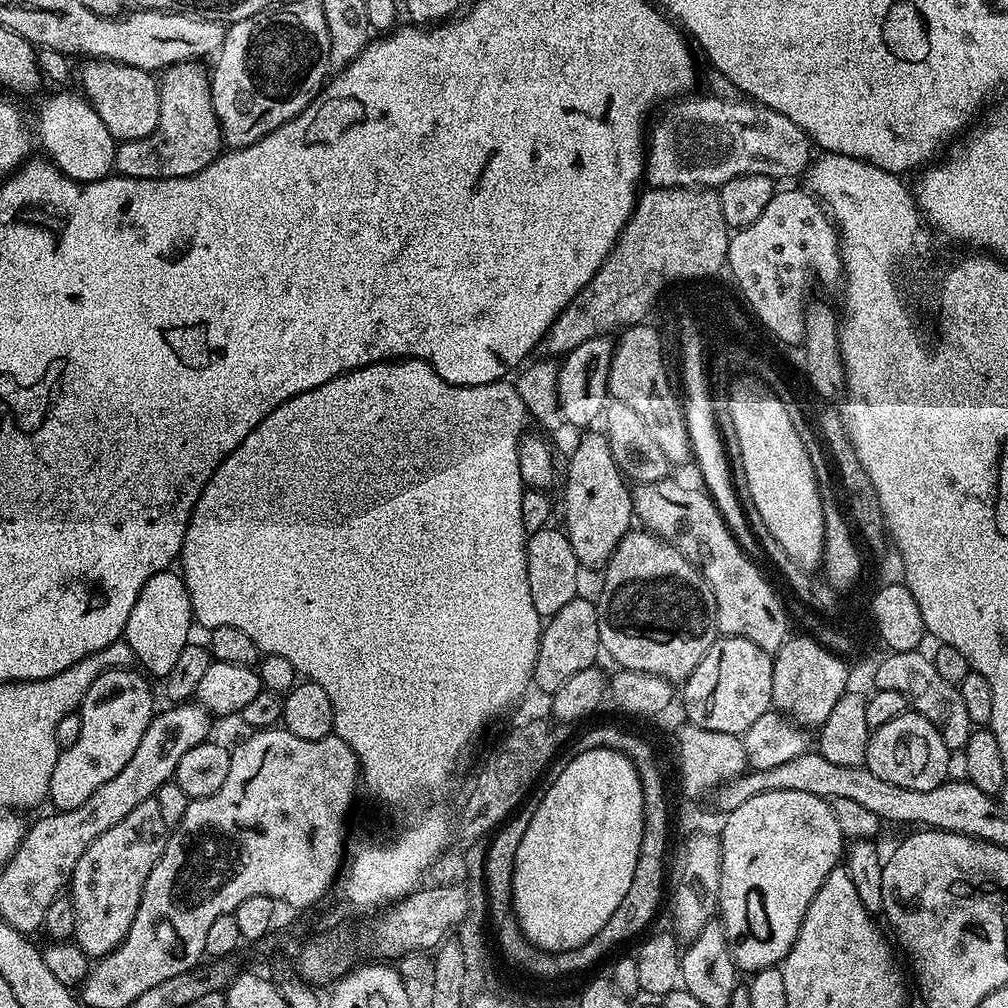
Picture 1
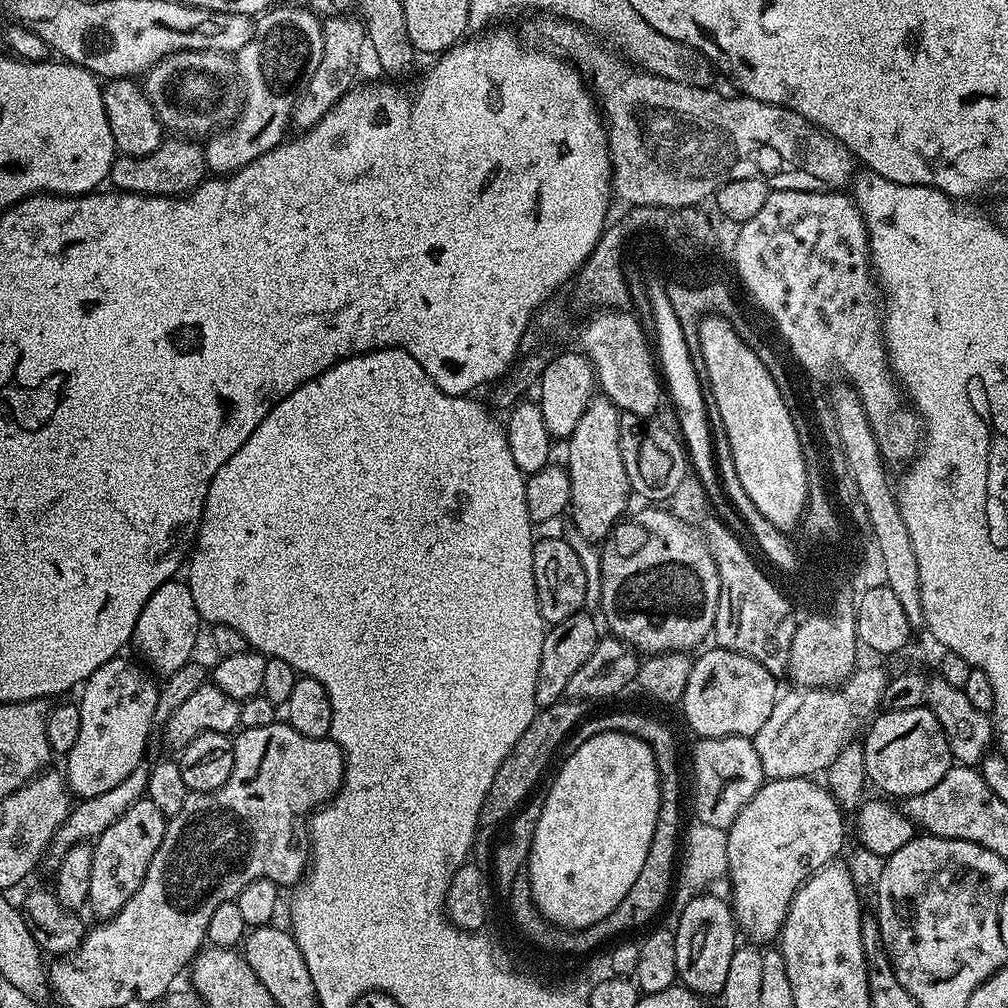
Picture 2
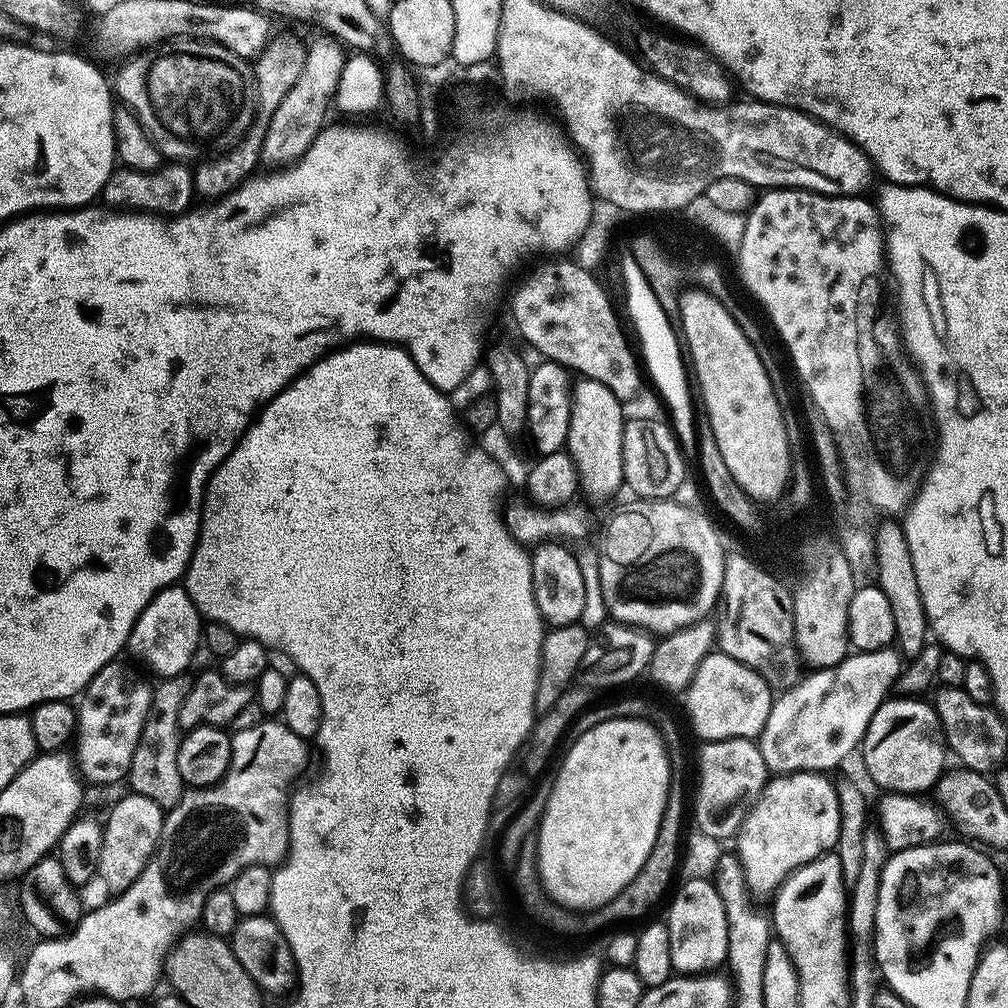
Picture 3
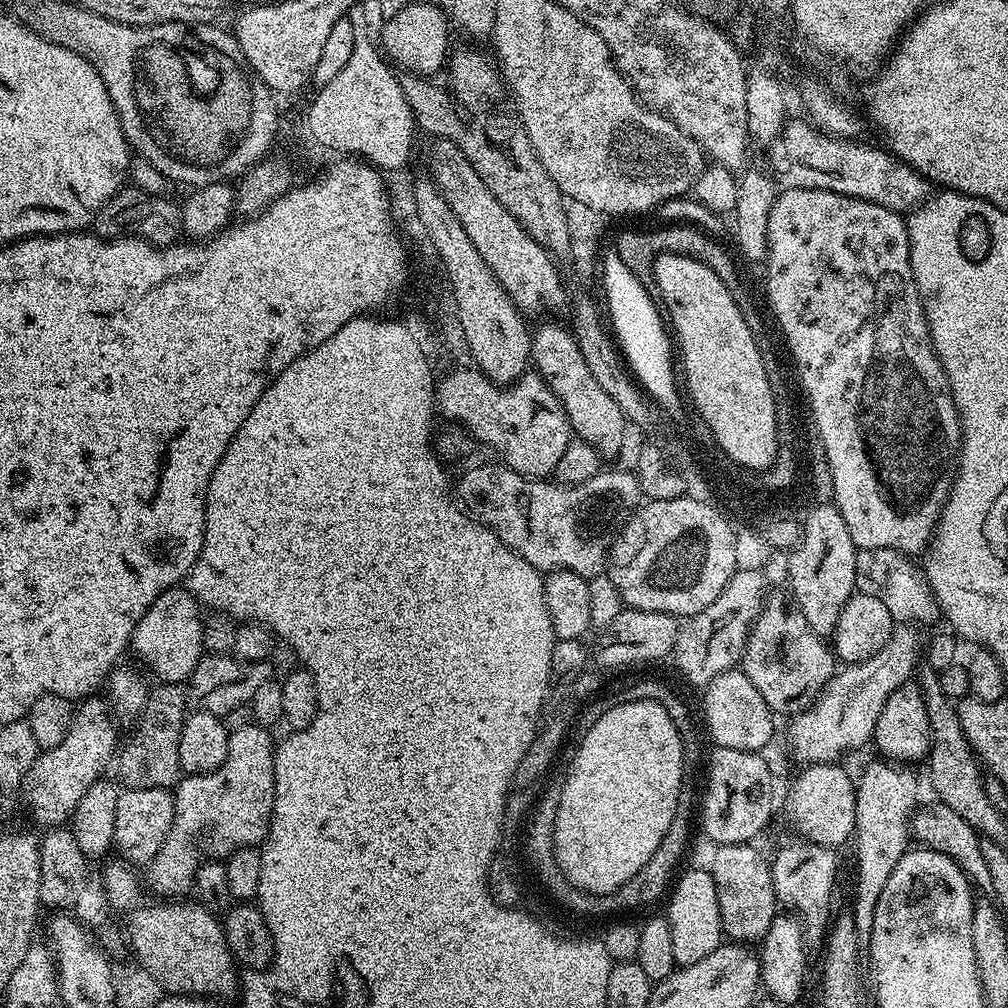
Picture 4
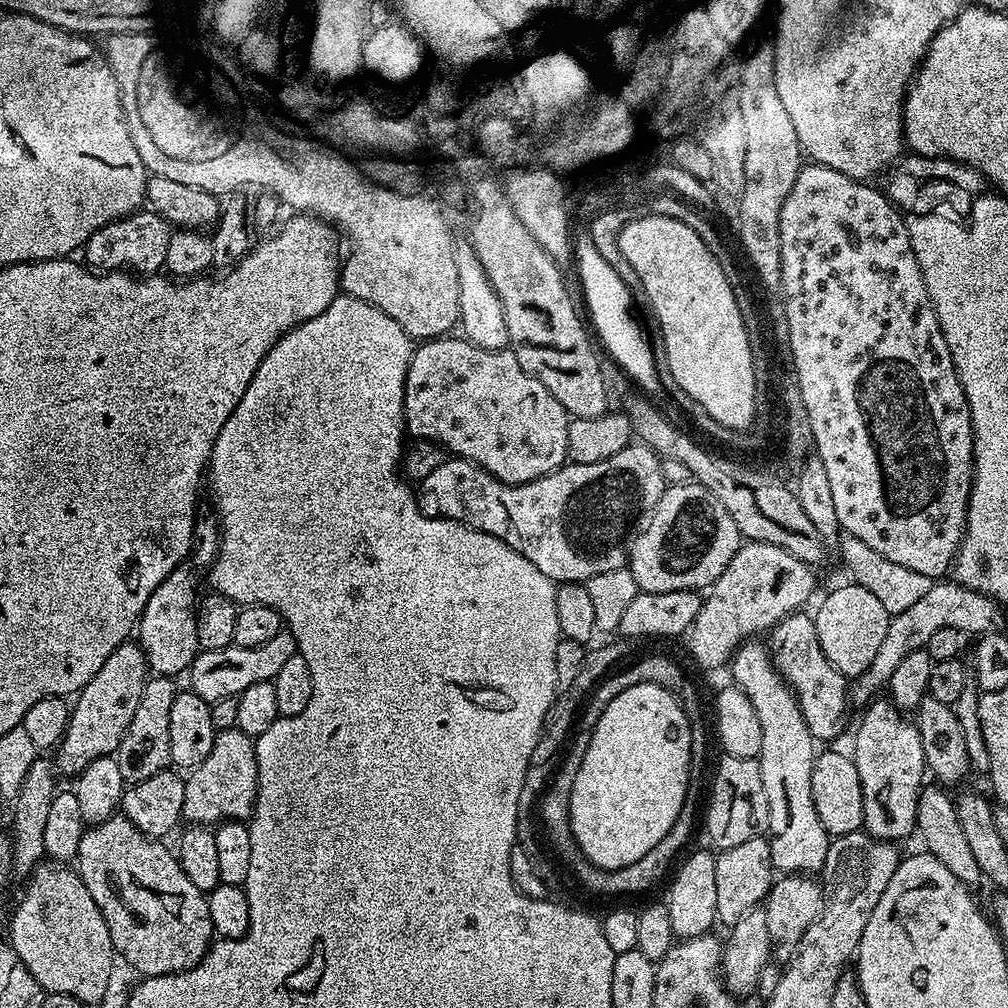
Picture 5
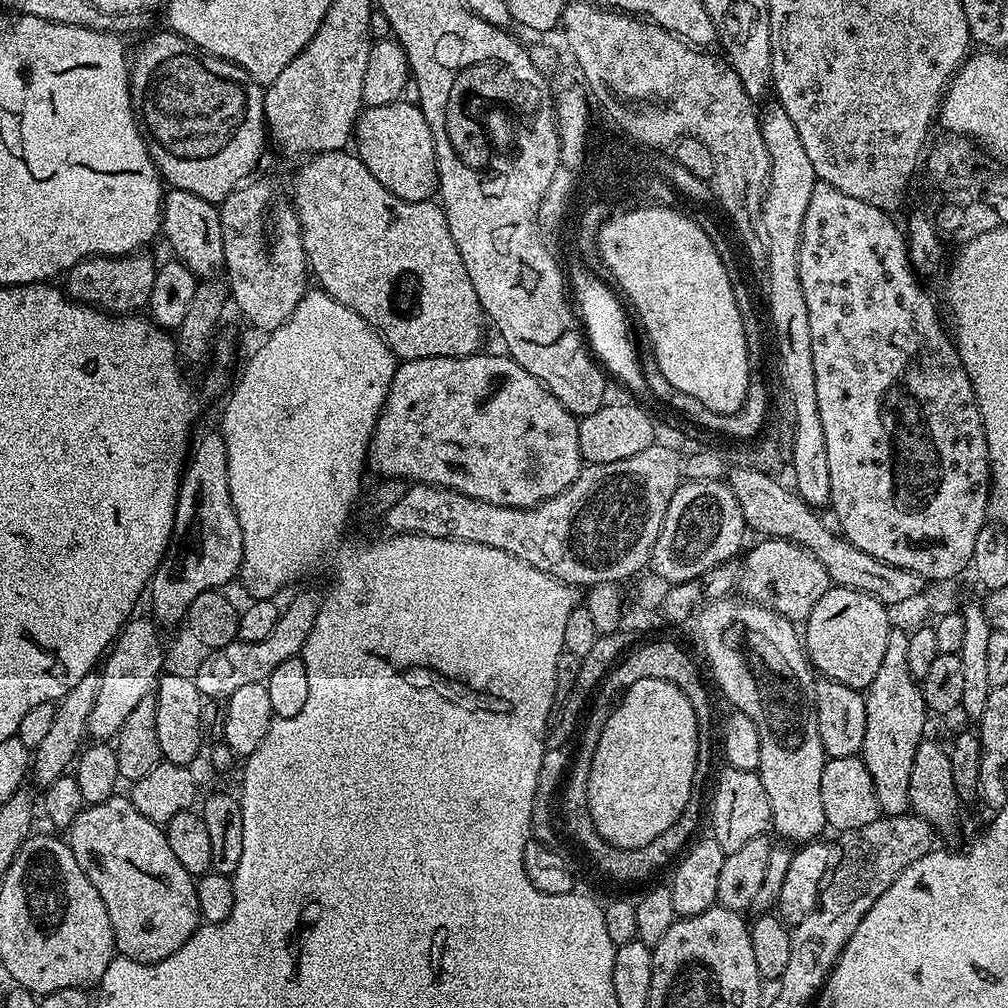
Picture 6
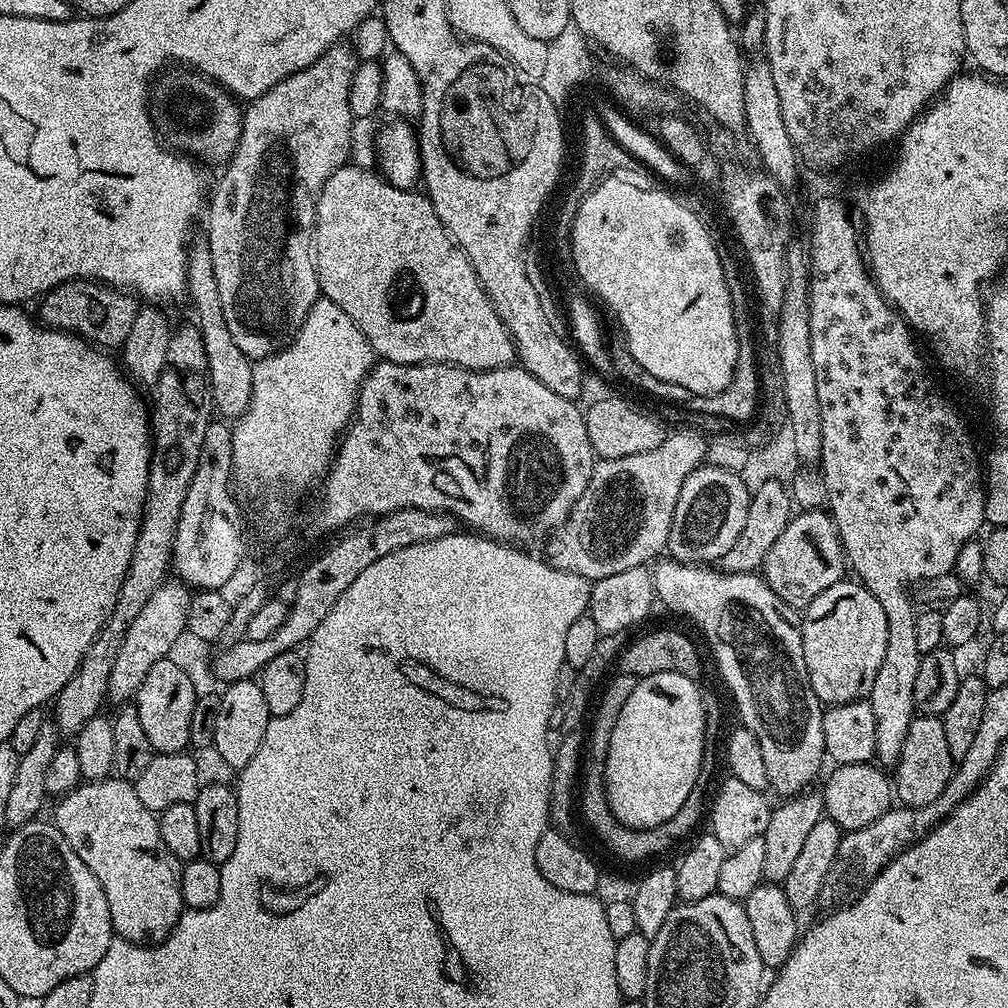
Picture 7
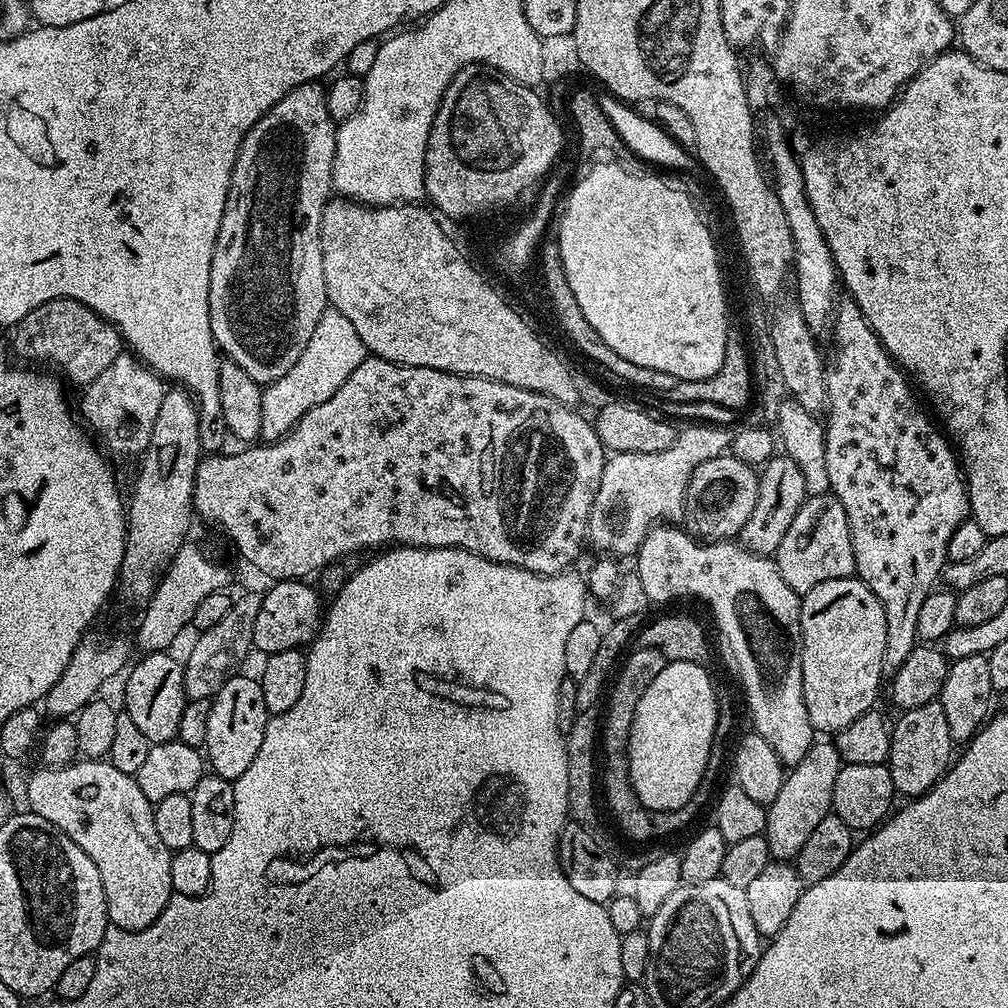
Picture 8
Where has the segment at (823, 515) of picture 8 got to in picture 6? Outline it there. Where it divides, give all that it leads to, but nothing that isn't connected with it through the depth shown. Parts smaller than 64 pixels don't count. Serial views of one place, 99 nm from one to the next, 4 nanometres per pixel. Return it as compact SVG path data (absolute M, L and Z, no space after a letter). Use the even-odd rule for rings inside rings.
M764 538L759 542L761 544L754 545L752 549L749 547L743 553L744 564L739 565L739 591L744 591L741 593L752 603L772 608L788 620L807 621L810 610L818 606L818 598L822 598L830 587L826 566L793 540Z

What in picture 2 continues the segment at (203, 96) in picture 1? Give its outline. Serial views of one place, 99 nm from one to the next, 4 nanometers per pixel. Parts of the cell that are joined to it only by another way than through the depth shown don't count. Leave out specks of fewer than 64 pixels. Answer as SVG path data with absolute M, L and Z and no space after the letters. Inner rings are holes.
M188 138L165 139L160 148L149 156L117 155L108 172L113 189L143 196L182 196L194 191L205 179L204 149Z

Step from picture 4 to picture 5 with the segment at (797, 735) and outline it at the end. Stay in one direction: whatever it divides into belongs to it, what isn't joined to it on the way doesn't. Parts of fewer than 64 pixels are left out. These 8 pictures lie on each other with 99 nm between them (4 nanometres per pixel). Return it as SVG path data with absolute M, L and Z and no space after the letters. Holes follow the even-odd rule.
M944 582L933 583L931 590L920 601L914 603L914 606L910 606L908 610L893 615L889 619L886 638L882 642L882 650L878 650L878 655L874 657L872 665L862 675L855 677L854 683L851 685L850 696L855 703L857 700L860 706L867 705L879 693L876 691L879 688L881 691L887 685L890 674L894 674L894 670L902 662L902 658L906 658L906 654L911 652L927 649L931 636L937 630L953 628L962 634L969 634L968 632L983 634L1005 627L1003 625L1005 613L996 601L989 600L987 596L981 596L979 592L971 592L963 584L940 583Z

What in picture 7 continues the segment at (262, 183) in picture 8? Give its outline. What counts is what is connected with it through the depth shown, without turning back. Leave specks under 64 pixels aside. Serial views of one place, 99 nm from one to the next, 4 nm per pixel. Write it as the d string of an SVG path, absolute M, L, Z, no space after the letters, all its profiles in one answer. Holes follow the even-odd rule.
M341 42L335 44L330 50L326 50L326 54L322 54L322 58L318 58L314 62L310 62L310 66L306 66L302 70L298 70L294 74L290 74L290 78L286 78L282 82L278 82L274 86L270 86L270 90L266 90L266 94L262 94L257 100L251 101L243 109L242 112L242 123L240 126L240 141L232 159L228 161L226 167L223 169L224 177L216 184L216 189L211 189L210 195L206 200L206 220L208 216L208 233L206 233L206 239L208 245L210 246L210 256L214 258L214 278L218 278L218 298L222 300L222 315L226 317L226 327L230 329L230 335L234 337L234 342L238 342L238 350L242 350L242 354L246 354L249 360L255 362L266 358L267 356L272 356L275 352L280 351L285 344L291 341L292 337L300 331L300 327L304 325L304 319L310 314L310 310L315 306L317 300L321 299L322 293L320 290L320 283L318 282L318 274L316 273L316 254L312 251L312 236L316 232L316 201L320 198L320 191L322 186L326 186L326 178L330 178L334 174L334 170L345 167L349 163L352 154L352 125L354 123L354 118L350 114L350 82L354 78L354 70L358 59L353 49L349 47L347 43Z

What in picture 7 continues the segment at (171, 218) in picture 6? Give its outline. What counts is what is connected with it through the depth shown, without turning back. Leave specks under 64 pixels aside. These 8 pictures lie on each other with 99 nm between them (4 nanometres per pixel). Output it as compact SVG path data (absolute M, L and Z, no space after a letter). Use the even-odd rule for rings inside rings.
M193 239L189 243L186 296L187 299L192 299L192 304L196 307L194 320L202 334L206 360L210 366L210 386L215 411L219 415L221 412L225 421L235 421L250 406L250 394L254 390L253 361L242 354L242 350L238 350L238 342L234 342L230 329L226 327L226 317L222 315L222 300L218 298L218 278L214 278L214 258L210 256L207 239Z

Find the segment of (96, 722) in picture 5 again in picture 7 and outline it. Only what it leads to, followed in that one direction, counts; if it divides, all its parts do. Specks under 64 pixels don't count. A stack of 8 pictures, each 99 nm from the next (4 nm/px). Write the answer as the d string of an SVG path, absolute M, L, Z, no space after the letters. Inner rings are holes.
M166 582L158 586L158 590L154 590L153 596L142 609L142 614L138 614L130 630L126 630L126 642L122 642L122 650L114 662L114 670L110 670L109 701L131 701L142 686L142 681L146 679L146 674L150 674L150 670L158 662L168 659L171 646L177 641L178 636L186 631L193 593L183 582L172 583Z

